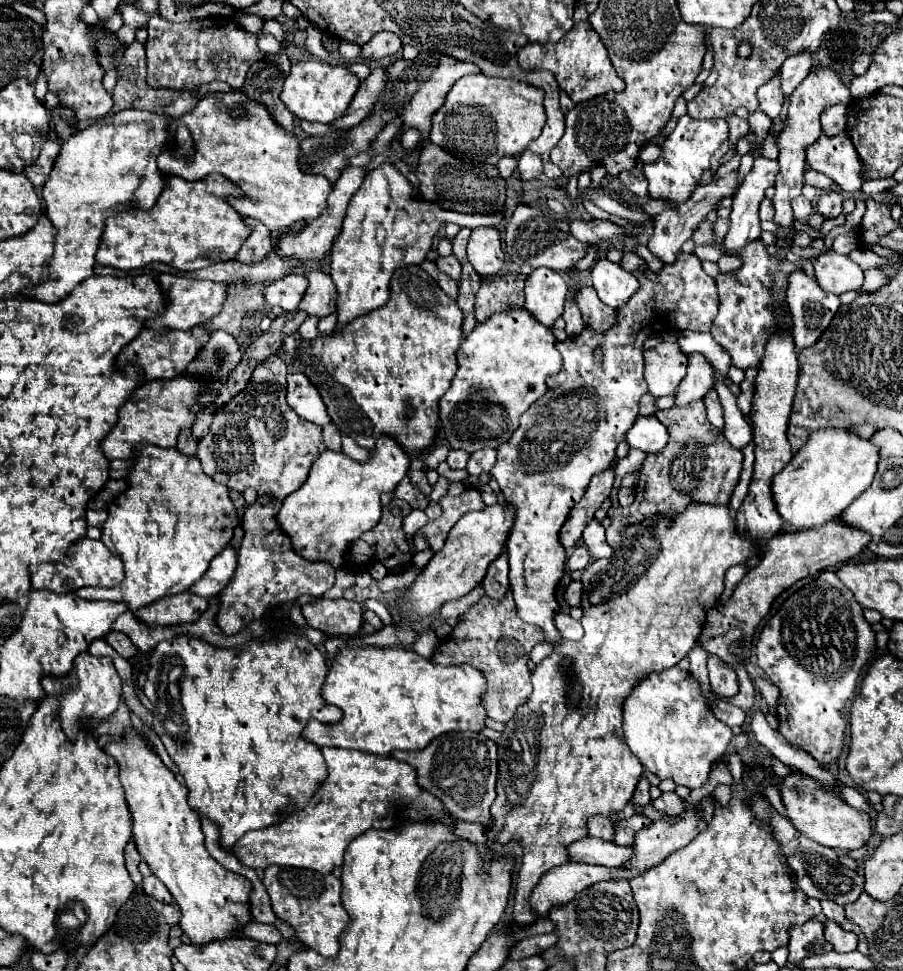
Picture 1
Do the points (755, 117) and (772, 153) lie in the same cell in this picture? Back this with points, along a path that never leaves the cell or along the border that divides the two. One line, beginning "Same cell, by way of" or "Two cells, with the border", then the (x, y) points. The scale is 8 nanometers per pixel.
Two cells, with the border (760, 151), (762, 148), (762, 143), (768, 136), (770, 128), (773, 124)

